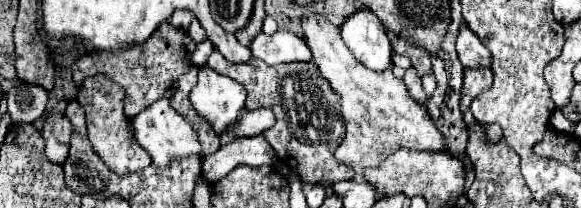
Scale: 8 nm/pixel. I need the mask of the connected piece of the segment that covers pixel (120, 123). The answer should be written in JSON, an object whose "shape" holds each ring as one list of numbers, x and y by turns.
{"shape":[[102,73,86,77,76,99,86,111,88,139,92,143,92,149,98,153,98,157,104,163,108,163,110,171,114,171,118,175,128,175,128,173,138,173,138,171,146,169,152,163,150,155,146,155,146,151,138,143,134,143,130,121,122,113,124,91,118,83,114,83,110,77,102,75]]}

